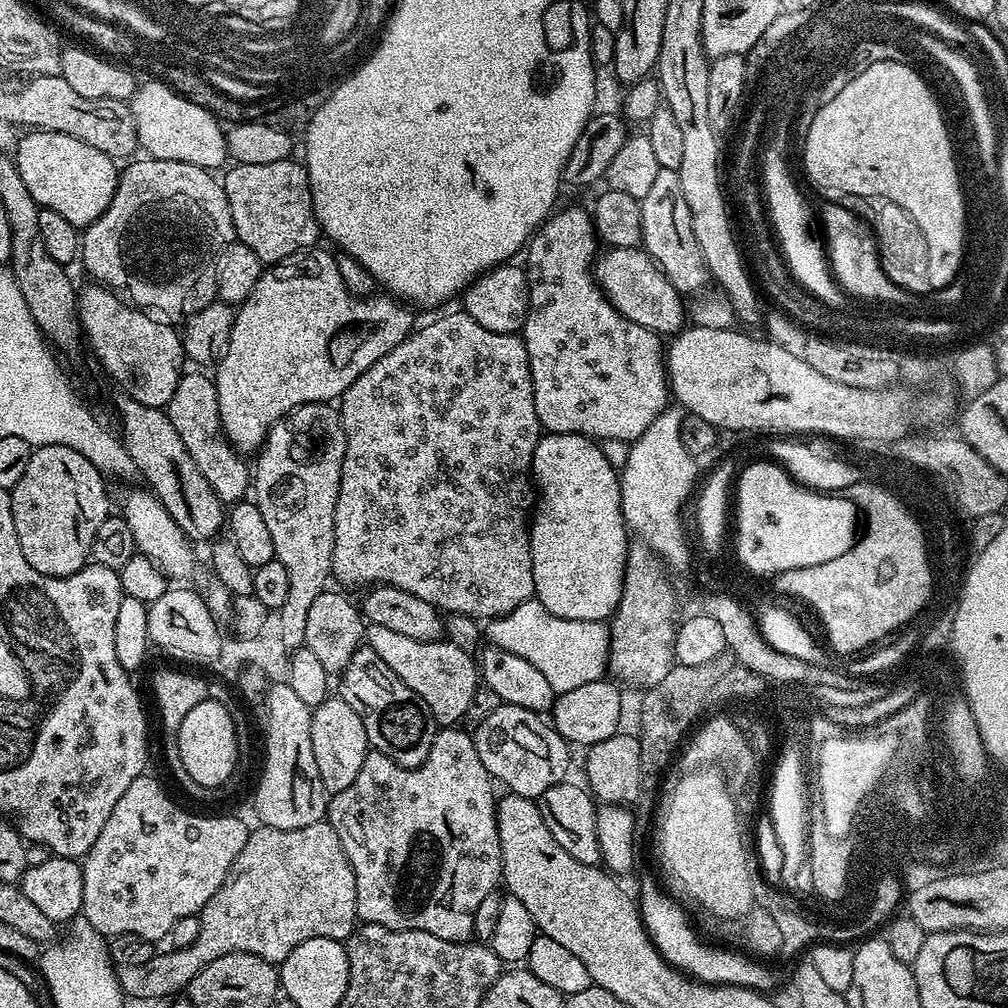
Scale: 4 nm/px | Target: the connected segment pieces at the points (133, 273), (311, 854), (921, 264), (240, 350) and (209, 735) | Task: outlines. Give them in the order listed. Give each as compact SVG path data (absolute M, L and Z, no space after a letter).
M149 156L135 160L121 169L110 206L83 231L80 262L93 281L111 288L135 307L161 312L156 314L180 322L198 314L198 310L206 310L217 299L218 262L235 241L229 199L223 183L207 168Z
M327 819L298 830L256 826L222 886L198 915L200 933L190 946L153 954L142 966L119 969L125 997L167 1001L183 993L203 968L226 954L254 954L279 966L294 946L310 938L347 941L358 924L354 870Z
M878 194L844 196L842 203L872 229L884 272L894 283L904 289L905 293L936 294L941 291L937 284L932 285L931 247L927 245L927 236L924 236L920 229L920 220L910 218L910 214L906 214L906 210L902 210L902 206L882 198Z
M317 246L295 252L280 263L265 267L254 290L235 309L230 342L224 356L215 365L214 379L220 425L237 453L255 453L268 437L270 429L287 412L293 412L300 405L339 401L360 375L370 370L378 358L394 350L394 346L398 346L398 342L417 327L418 321L411 312L413 309L391 295L352 296L342 274L338 274L336 256L323 252L322 248Z
M209 698L199 702L178 727L176 736L178 754L186 773L204 787L218 787L237 771L238 742L235 738L234 714L220 700Z

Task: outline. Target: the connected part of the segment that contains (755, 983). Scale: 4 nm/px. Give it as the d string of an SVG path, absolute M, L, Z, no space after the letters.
M650 872L638 876L638 894L636 900L643 918L644 928L662 954L665 961L673 968L679 969L686 976L704 984L738 985L740 988L755 988L758 992L772 993L784 980L778 968L770 968L763 961L748 955L739 949L728 946L700 942L694 934L691 919L684 906L661 888L657 878Z

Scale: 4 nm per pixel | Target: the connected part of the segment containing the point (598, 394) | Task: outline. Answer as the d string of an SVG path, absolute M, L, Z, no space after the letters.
M562 208L553 211L552 215L537 228L534 235L532 235L532 239L526 245L526 253L528 252L528 264L526 263L528 273L528 317L524 323L522 339L526 346L526 354L532 371L534 410L540 419L540 427L545 433L578 434L597 442L603 442L610 438L633 442L640 435L645 434L647 427L670 404L666 348L663 343L660 345L661 337L657 333L651 332L646 326L638 326L638 322L630 322L630 318L618 314L618 310L614 310L614 306L608 301L606 294L600 289L600 285L597 284L594 265L598 255L598 247L596 248L598 237L596 227L592 225L591 215L585 209L583 212L580 208Z

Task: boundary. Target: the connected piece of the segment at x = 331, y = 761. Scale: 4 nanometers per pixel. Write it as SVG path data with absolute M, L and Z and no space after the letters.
M329 696L316 709L313 709L311 745L314 749L314 760L318 765L318 774L322 778L323 788L333 795L346 790L347 786L354 782L370 751L366 728L361 718L339 696Z

